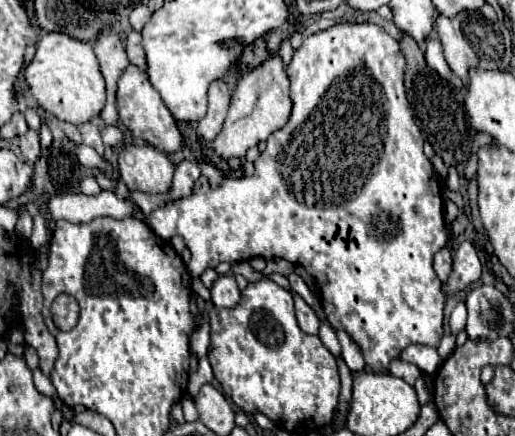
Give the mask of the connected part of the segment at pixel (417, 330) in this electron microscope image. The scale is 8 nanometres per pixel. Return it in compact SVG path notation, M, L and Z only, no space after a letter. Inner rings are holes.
M340 23L334 25L326 31L318 31L310 37L304 39L302 47L294 51L294 59L290 65L286 65L288 77L290 77L290 87L292 87L292 115L288 119L288 123L274 131L268 137L268 145L266 151L256 159L256 171L252 177L242 177L242 179L232 179L232 177L224 177L222 185L212 189L208 185L208 181L204 177L200 177L200 183L196 187L196 191L190 197L172 201L156 211L152 211L150 215L144 215L138 205L128 197L128 199L118 199L114 193L110 191L102 191L96 197L88 197L84 193L68 193L68 195L54 195L50 199L46 199L40 205L40 215L48 221L60 221L66 219L70 223L88 223L96 217L114 217L114 219L126 219L126 217L136 217L148 223L148 227L160 237L160 239L170 239L174 235L180 235L190 253L192 259L188 261L188 271L194 279L198 279L204 269L208 267L216 267L218 263L226 261L226 263L238 263L238 261L248 261L252 257L264 257L264 259L272 259L272 257L280 257L286 259L290 263L302 265L318 283L320 287L320 301L322 301L322 309L326 319L330 321L330 325L334 329L344 329L362 349L364 361L372 371L388 371L388 365L392 359L398 357L398 353L408 347L408 345L430 345L430 347L438 347L440 339L442 339L442 311L444 311L444 291L442 291L442 283L440 279L436 279L436 273L432 271L432 259L434 253L440 251L442 247L446 247L446 227L444 227L444 213L442 213L442 195L440 195L440 183L438 177L432 169L430 159L424 155L422 145L424 145L424 137L418 129L418 125L414 123L414 115L406 97L406 89L404 89L404 55L400 51L400 45L396 39L392 39L382 27L370 27L374 23Z

